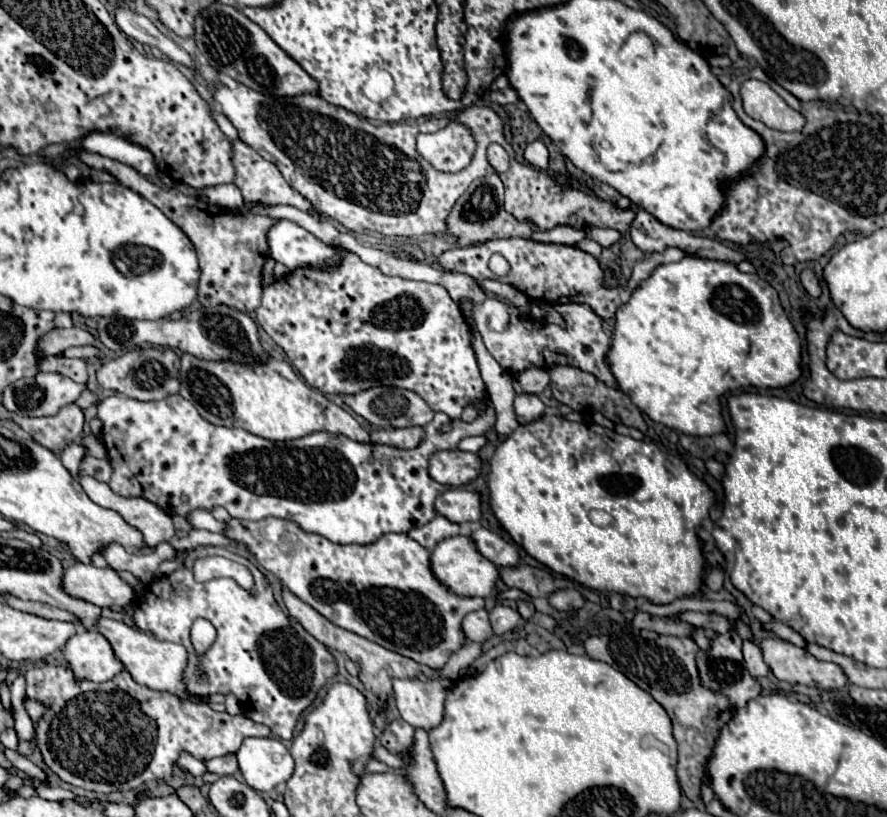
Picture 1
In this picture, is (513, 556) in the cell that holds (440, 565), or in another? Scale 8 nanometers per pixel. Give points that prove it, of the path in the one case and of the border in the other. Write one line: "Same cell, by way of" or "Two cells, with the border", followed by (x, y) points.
Two cells, with the border (469, 536), (469, 539), (475, 544), (477, 551), (498, 568)

